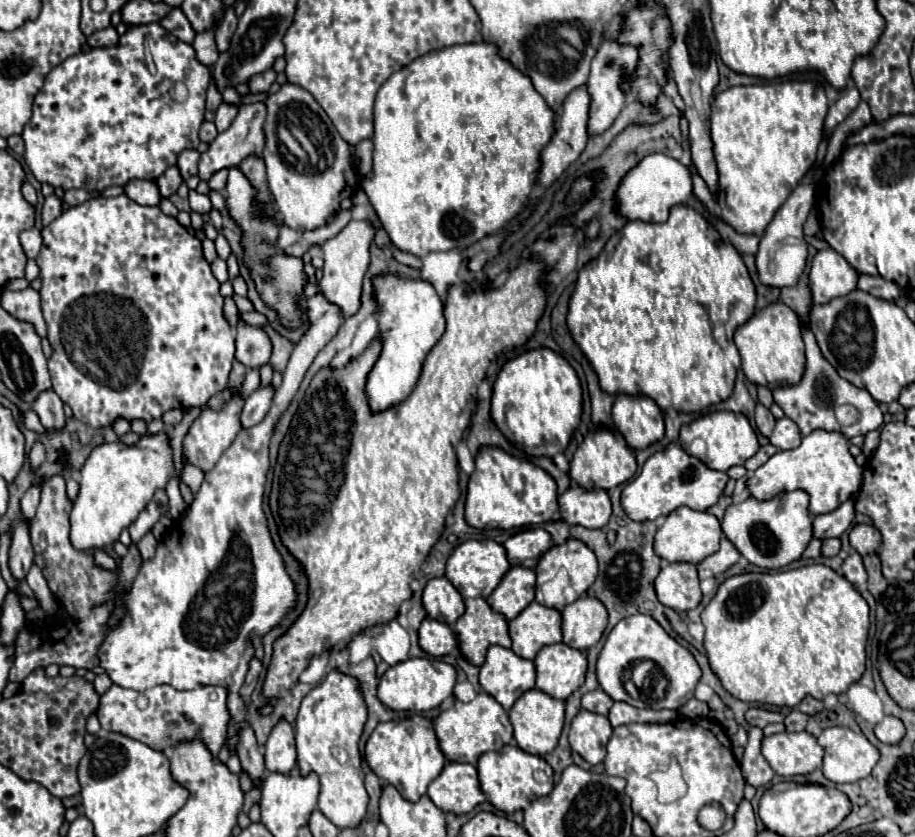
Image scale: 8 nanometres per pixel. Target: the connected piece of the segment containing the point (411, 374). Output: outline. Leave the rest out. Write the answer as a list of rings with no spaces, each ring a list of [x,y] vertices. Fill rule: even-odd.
[[[397,275],[375,277],[375,299],[381,309],[379,335],[383,337],[383,353],[367,379],[367,395],[371,409],[379,411],[387,409],[387,405],[397,405],[407,397],[407,393],[411,393],[419,379],[425,355],[443,335],[445,319],[441,297],[425,281],[403,279]]]

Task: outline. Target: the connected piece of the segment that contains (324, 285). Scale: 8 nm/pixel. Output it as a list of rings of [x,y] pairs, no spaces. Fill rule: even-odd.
[[[349,221],[347,227],[327,239],[323,243],[323,279],[319,281],[317,289],[325,299],[339,307],[343,317],[353,317],[361,307],[361,289],[363,289],[363,277],[369,269],[369,245],[373,241],[373,227],[367,221]]]

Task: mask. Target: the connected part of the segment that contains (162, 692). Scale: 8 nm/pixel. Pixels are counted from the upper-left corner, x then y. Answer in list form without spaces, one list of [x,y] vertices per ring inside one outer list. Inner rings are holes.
[[[111,685],[111,689],[101,697],[97,717],[105,731],[117,731],[129,735],[159,751],[171,749],[171,745],[179,741],[187,741],[191,727],[193,735],[203,737],[203,741],[207,741],[207,747],[215,755],[219,753],[225,741],[227,725],[231,721],[231,713],[227,709],[227,689],[213,685],[199,687],[193,691],[177,691],[171,689],[169,685],[157,685],[145,689],[143,693]]]

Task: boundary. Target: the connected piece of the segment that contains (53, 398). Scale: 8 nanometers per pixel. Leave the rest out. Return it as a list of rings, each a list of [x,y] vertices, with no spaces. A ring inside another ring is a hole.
[[[53,389],[47,393],[41,393],[37,401],[33,403],[33,411],[39,415],[41,425],[47,431],[61,431],[65,427],[65,413],[63,413],[63,401],[57,397]]]

